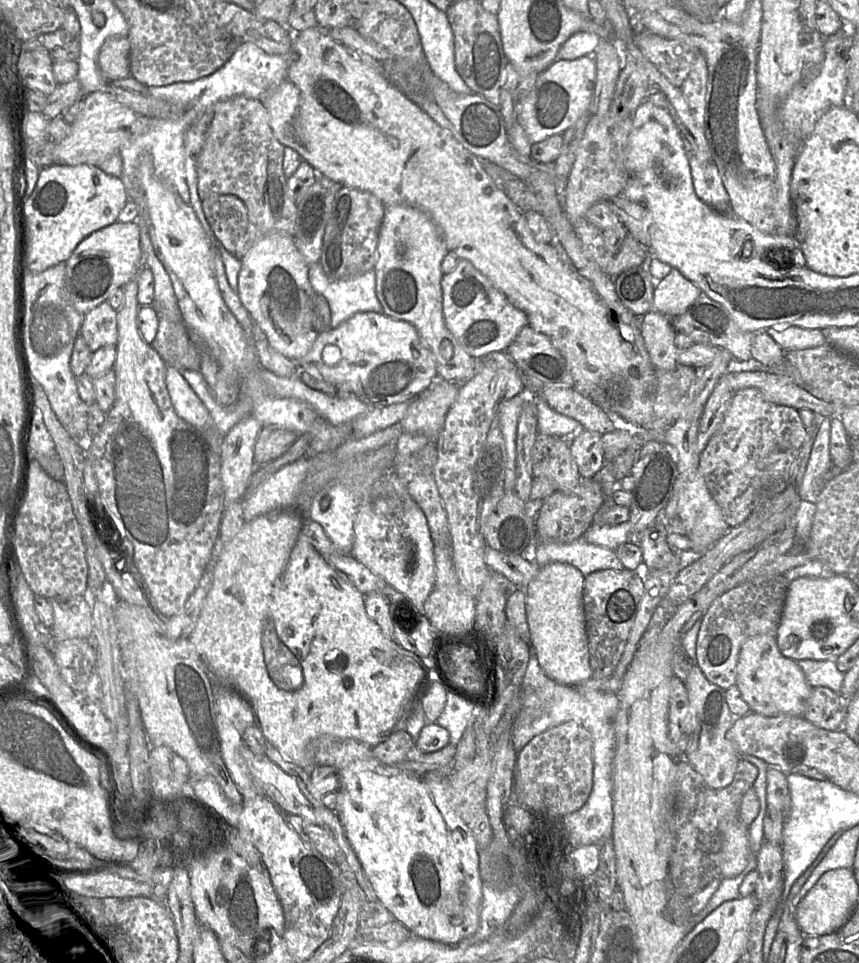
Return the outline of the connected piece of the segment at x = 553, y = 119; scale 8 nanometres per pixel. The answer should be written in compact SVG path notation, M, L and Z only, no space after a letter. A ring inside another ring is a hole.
M592 56L555 60L538 74L534 86L518 104L517 121L533 144L573 126L588 108L596 86L596 64Z

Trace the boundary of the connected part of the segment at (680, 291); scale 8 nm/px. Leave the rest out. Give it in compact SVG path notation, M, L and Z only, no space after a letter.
M672 268L665 278L656 282L651 310L670 317L682 314L701 293L698 286Z

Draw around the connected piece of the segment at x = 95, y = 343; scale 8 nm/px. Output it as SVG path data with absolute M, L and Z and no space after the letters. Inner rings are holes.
M103 302L83 319L81 335L92 352L118 343L118 311Z

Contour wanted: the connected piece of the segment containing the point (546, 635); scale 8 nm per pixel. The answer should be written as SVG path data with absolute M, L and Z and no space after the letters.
M554 562L541 567L536 577L524 587L531 646L539 665L550 679L567 686L582 684L592 677L583 605L585 577L578 568L571 564Z

